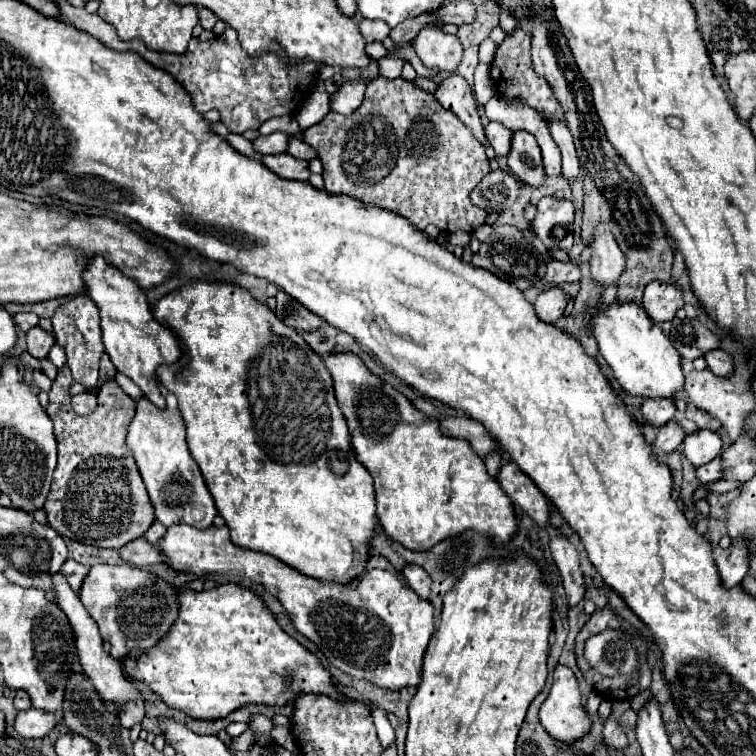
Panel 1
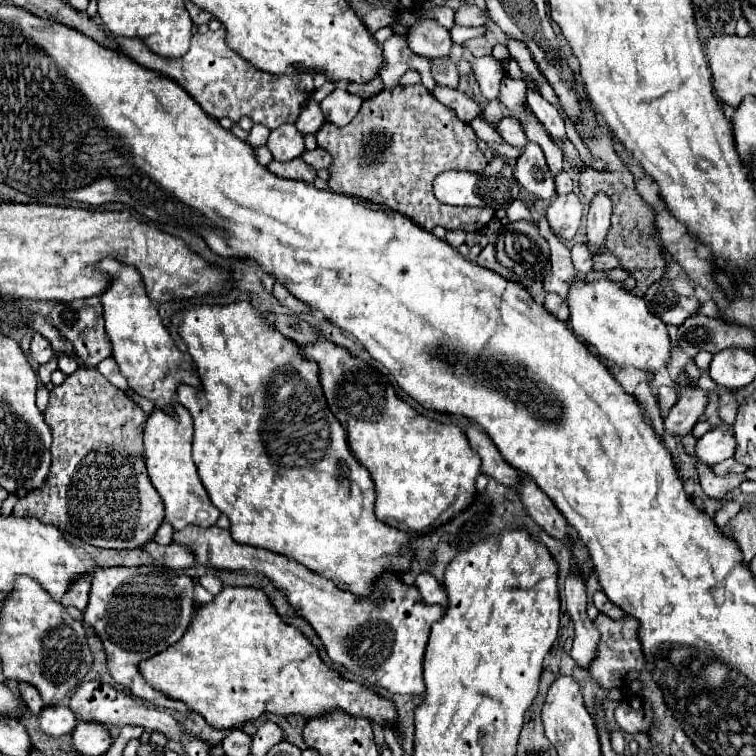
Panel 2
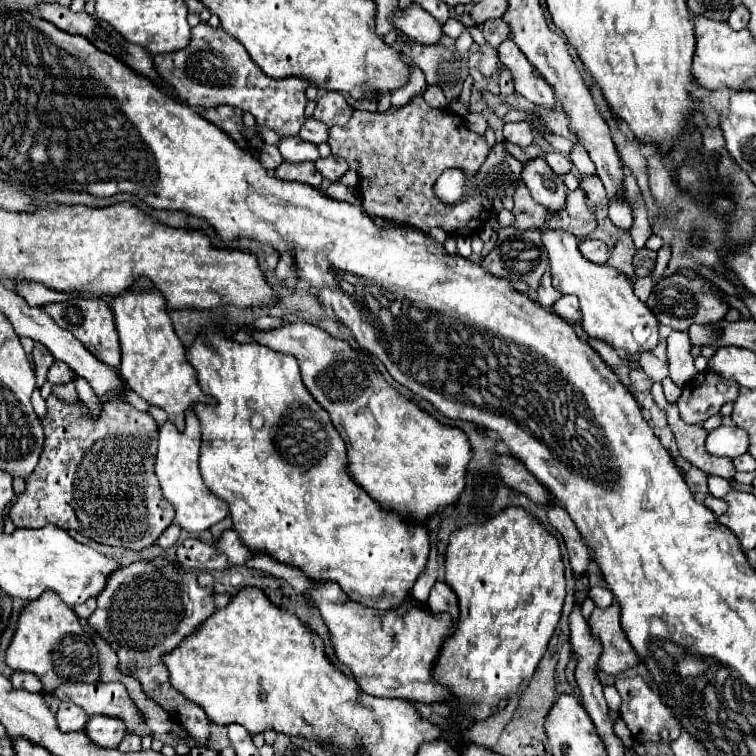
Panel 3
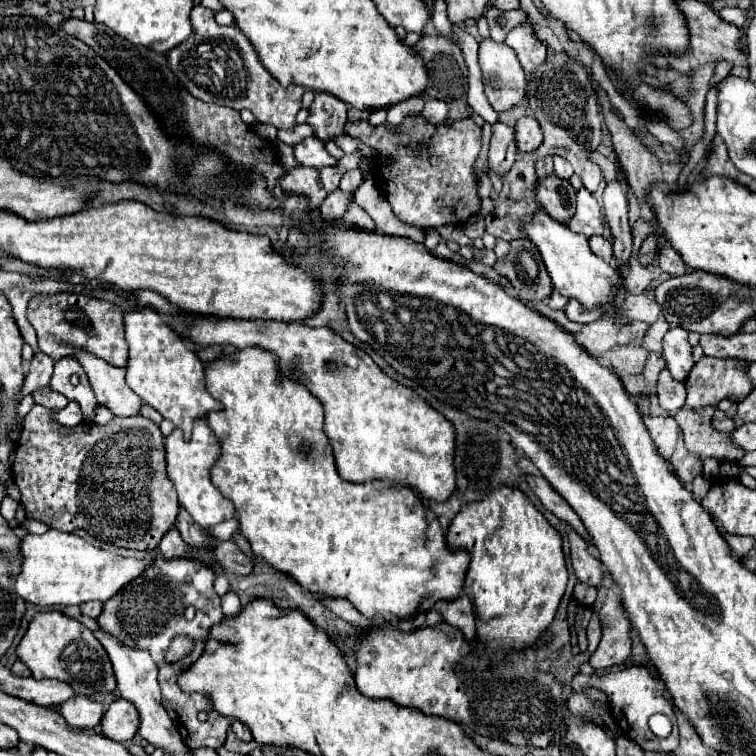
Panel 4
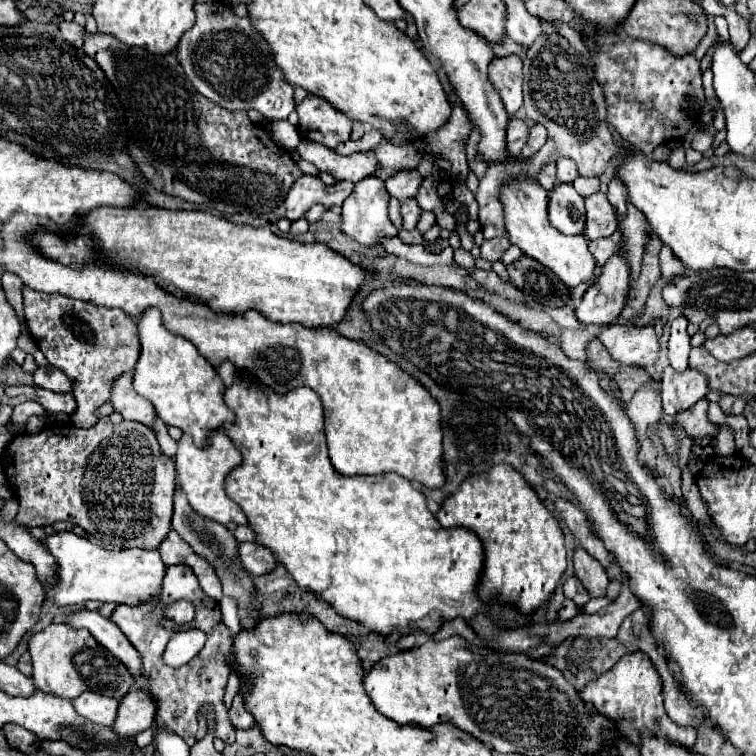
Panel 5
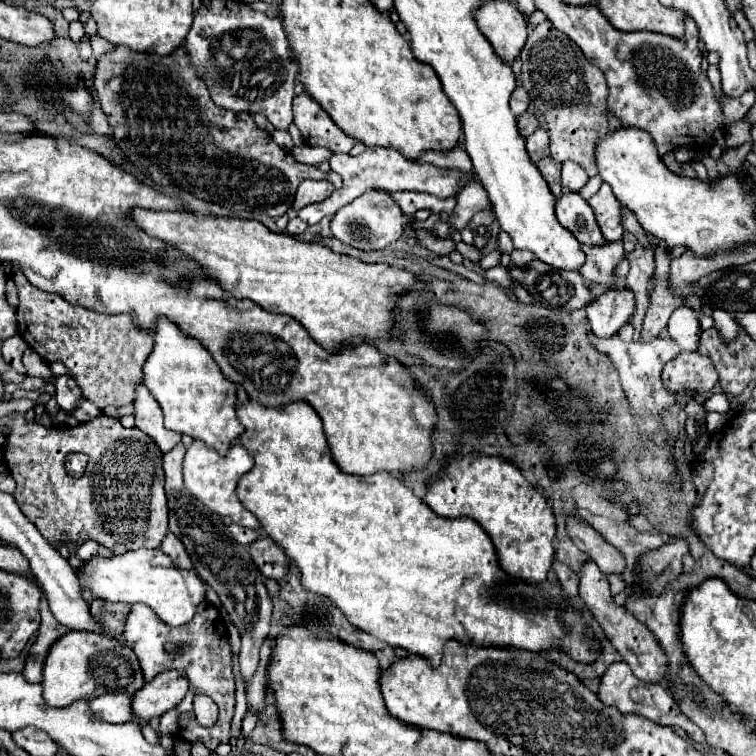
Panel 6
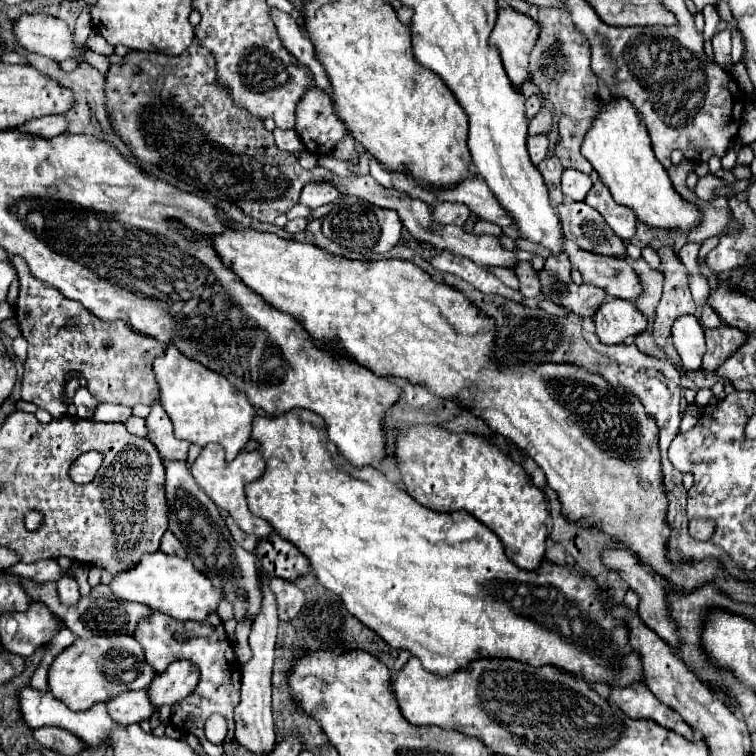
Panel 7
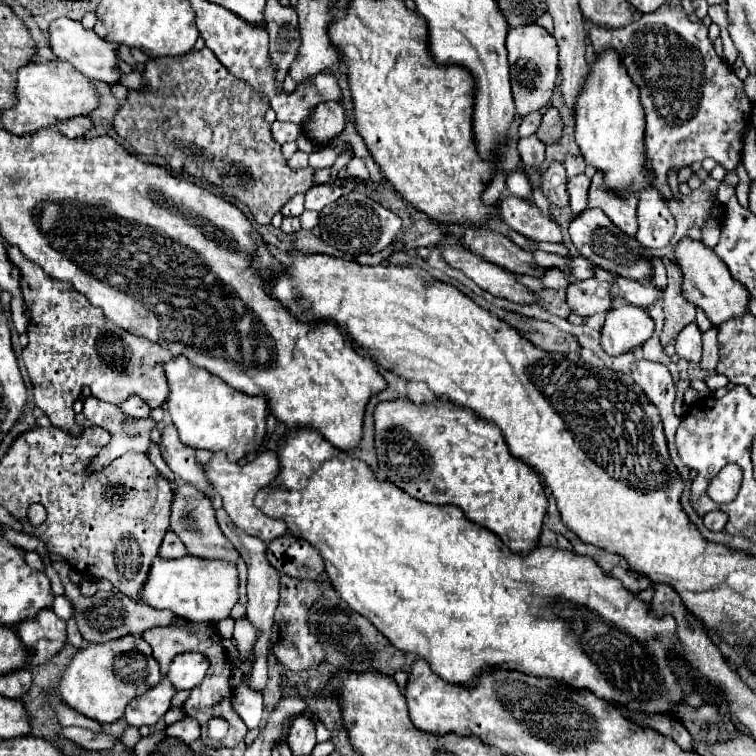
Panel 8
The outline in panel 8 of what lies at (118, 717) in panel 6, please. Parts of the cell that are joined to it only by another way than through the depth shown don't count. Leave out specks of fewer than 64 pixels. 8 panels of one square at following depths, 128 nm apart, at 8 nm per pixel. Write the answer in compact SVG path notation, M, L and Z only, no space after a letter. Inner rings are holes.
M166 678L156 688L148 690L144 696L132 700L124 712L124 720L132 726L154 726L170 708L176 688Z

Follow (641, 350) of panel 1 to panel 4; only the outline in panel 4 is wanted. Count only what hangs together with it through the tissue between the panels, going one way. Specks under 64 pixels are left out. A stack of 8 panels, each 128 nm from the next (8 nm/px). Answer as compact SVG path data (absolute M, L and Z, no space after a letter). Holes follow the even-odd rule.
M536 208L532 220L524 222L520 230L540 250L544 266L552 278L552 284L560 294L580 300L584 308L596 308L606 304L606 298L612 292L612 284L618 284L618 272L608 262L592 254L586 236L570 232L564 224L552 220L544 212L544 208Z

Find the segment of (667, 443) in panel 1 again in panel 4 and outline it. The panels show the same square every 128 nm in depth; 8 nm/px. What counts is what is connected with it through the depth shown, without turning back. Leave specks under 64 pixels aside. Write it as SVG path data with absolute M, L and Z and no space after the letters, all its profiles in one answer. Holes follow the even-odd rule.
M704 356L702 360L698 360L692 366L692 370L686 378L686 390L688 390L686 408L706 408L706 406L716 406L724 398L730 398L732 402L744 400L744 396L748 396L748 392L754 390L754 384L750 382L750 378L746 374L746 364L744 362L718 360L718 358Z

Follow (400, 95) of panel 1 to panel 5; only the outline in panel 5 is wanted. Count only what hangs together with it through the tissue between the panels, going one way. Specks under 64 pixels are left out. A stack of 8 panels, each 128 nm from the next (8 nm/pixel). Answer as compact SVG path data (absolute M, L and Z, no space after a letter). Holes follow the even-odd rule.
M408 198L402 202L402 220L404 220L404 228L406 230L414 230L416 228L416 222L422 214L422 208L418 206L418 202L414 198Z

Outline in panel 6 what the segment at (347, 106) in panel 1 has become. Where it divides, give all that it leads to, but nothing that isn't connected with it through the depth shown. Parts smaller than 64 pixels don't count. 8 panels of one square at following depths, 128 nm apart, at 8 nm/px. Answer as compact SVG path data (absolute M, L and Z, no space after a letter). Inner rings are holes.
M308 92L294 98L294 124L298 126L304 142L310 146L348 154L356 142L332 122L328 112Z

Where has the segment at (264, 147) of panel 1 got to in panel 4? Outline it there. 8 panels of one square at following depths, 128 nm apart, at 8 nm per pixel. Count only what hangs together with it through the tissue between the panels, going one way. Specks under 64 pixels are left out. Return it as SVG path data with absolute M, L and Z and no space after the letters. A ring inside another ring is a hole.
M310 136L304 142L296 144L294 146L294 154L296 154L296 160L302 166L314 167L318 170L323 167L336 166L338 163L338 160L334 156L328 154L324 142L322 140L316 140L314 136Z

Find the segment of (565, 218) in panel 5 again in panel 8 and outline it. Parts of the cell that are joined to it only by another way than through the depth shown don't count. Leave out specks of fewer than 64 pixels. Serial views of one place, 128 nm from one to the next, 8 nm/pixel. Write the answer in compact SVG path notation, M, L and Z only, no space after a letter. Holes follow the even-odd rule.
M596 208L584 210L580 216L576 216L572 220L570 236L572 236L572 244L576 246L576 250L584 258L588 258L594 266L604 268L610 274L622 276L622 278L632 278L632 280L650 280L652 278L650 250L640 246L634 236L624 234L616 224L612 224L612 220L604 212L596 210Z

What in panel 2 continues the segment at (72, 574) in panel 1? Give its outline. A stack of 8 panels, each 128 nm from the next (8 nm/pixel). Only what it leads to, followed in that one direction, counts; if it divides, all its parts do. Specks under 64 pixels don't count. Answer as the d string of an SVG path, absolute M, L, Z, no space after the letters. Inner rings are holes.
M84 576L84 580L78 580L76 584L72 584L72 588L68 590L68 596L64 596L64 600L60 602L64 606L74 606L80 612L84 612L88 606L88 594L90 594L90 580L88 576Z

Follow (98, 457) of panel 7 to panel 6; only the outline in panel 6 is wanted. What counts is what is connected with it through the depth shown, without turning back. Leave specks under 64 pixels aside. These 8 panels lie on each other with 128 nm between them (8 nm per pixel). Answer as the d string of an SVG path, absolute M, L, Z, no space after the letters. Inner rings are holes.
M74 453L66 460L66 472L72 478L80 478L86 470L86 464L88 464L88 456L84 456L82 453Z

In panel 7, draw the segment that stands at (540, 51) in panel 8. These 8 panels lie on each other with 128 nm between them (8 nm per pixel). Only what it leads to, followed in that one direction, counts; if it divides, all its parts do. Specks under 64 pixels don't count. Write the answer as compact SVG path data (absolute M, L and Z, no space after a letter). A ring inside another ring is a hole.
M500 8L498 22L490 42L500 50L506 74L516 90L522 92L524 82L530 82L528 56L540 36L540 26L526 14L514 8Z

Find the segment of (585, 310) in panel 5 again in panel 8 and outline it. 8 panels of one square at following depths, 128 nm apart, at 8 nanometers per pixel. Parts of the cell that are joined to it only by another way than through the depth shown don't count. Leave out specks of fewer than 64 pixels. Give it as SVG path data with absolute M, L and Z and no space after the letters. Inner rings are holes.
M628 304L608 310L602 328L602 348L610 356L626 354L636 346L642 346L652 336L654 324L646 310L632 308Z

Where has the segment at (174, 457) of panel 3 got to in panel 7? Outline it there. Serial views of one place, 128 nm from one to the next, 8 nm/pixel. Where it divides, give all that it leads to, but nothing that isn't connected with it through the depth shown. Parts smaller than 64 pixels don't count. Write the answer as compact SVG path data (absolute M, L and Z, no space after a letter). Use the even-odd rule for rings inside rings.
M208 444L202 450L202 454L198 456L198 460L190 466L190 472L192 472L194 480L204 488L204 492L214 500L214 504L218 508L224 508L246 534L254 534L258 538L270 536L274 532L274 528L272 528L272 524L268 524L266 520L254 516L248 510L246 496L244 496L244 486L258 480L264 474L264 470L266 470L266 462L264 462L262 454L242 450L232 462L226 462L224 460L224 448L220 448L220 444Z

